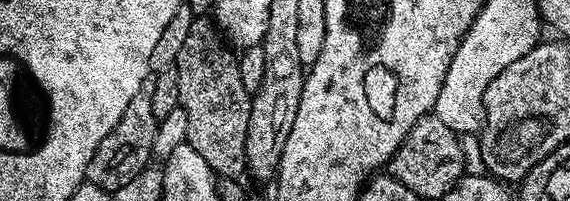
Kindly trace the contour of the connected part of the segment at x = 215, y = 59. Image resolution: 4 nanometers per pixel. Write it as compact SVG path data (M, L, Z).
M193 16L186 41L176 57L180 105L188 116L186 139L211 167L217 178L243 178L246 173L246 135L252 97L242 87L242 75L233 50L207 17Z

